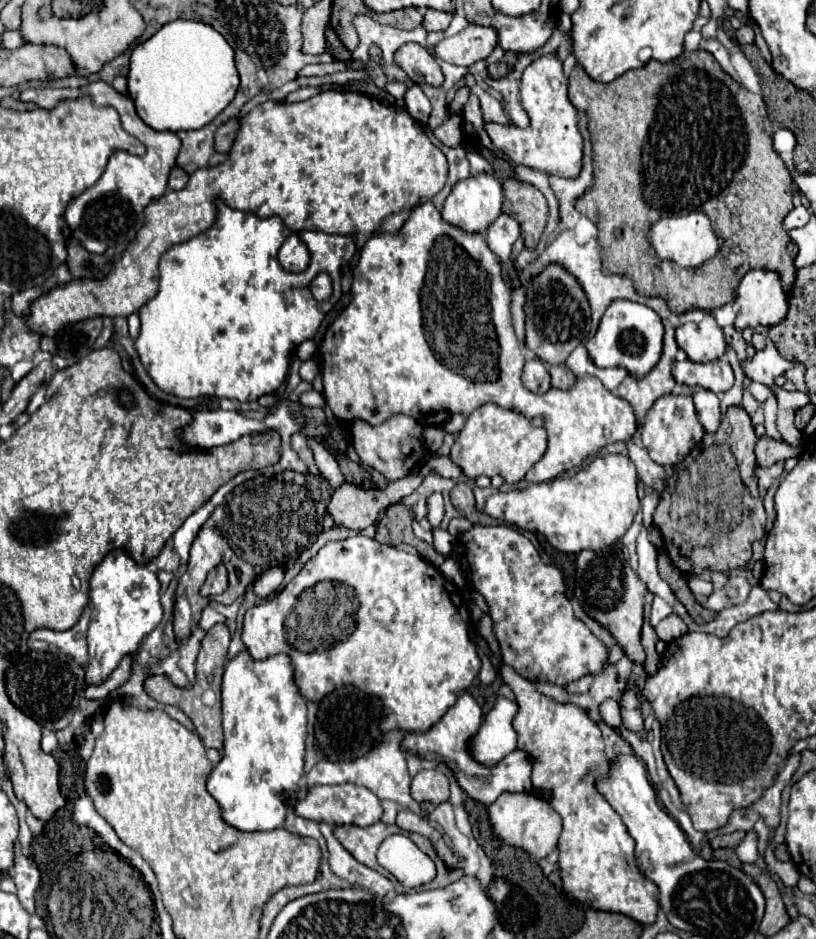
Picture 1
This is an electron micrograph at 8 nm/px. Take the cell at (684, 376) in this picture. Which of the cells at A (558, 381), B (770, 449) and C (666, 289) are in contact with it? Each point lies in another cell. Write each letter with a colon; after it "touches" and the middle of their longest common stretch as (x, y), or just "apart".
A: apart
B: apart
C: apart

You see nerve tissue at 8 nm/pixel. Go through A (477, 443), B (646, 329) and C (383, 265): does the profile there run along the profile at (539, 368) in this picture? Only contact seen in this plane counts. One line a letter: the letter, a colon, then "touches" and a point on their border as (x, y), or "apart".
A: apart
B: apart
C: touches (529, 389)

